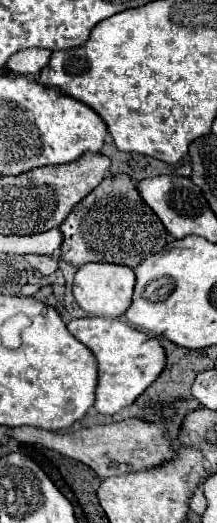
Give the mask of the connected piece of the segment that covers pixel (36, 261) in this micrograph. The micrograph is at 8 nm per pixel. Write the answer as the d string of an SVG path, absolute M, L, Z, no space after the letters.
M23 255L23 259L43 275L51 275L57 269L57 263L47 255Z

